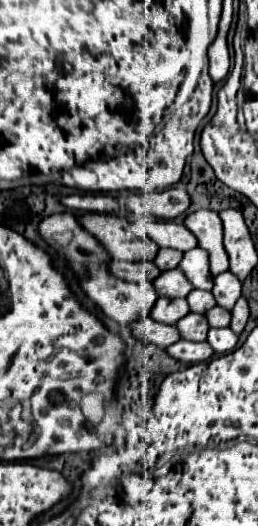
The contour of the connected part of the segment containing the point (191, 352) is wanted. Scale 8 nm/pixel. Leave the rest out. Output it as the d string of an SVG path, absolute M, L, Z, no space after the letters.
M179 340L167 348L167 354L183 364L195 364L195 362L205 362L207 358L213 356L213 350L207 342L187 342Z

